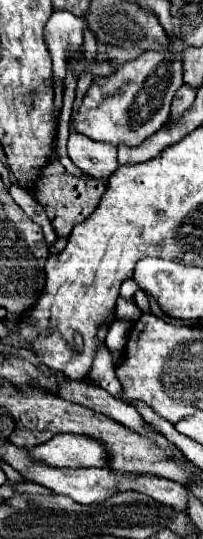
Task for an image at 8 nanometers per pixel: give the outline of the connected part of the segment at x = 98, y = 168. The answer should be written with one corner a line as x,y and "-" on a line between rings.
73,124
69,128
67,150
69,150
69,158
73,160
75,166
79,166
83,172
87,172
93,178
99,178
103,182
107,182
111,178
111,174
119,168
115,146
89,140
87,136
79,134

